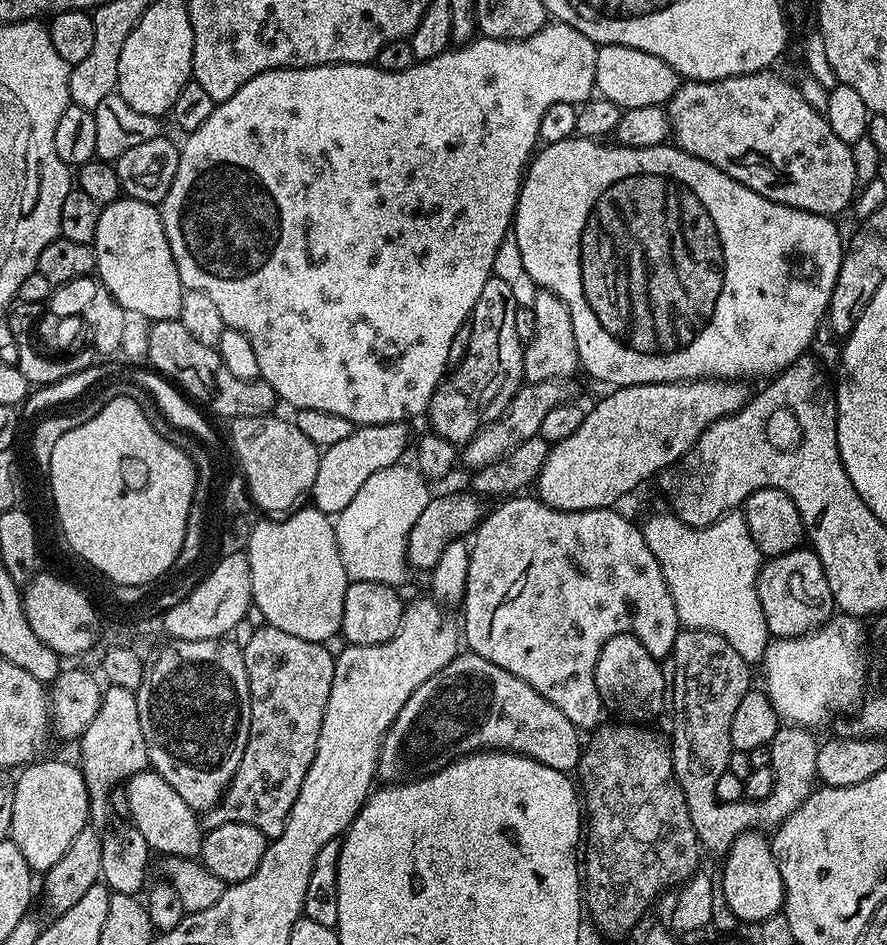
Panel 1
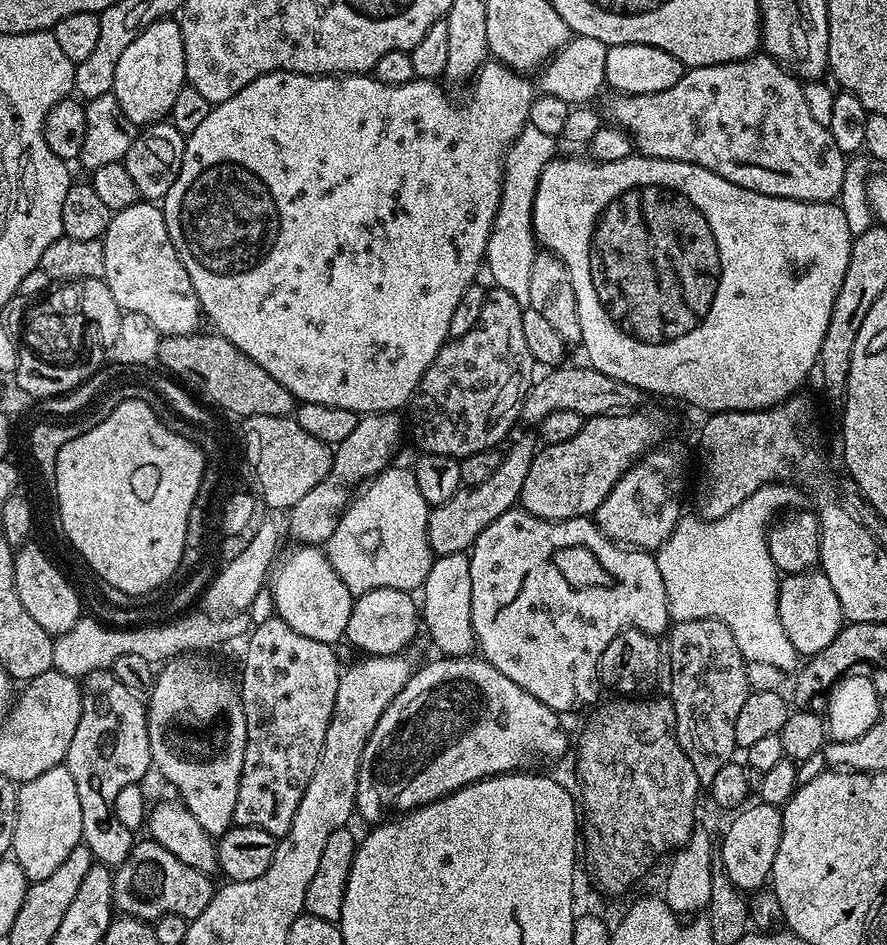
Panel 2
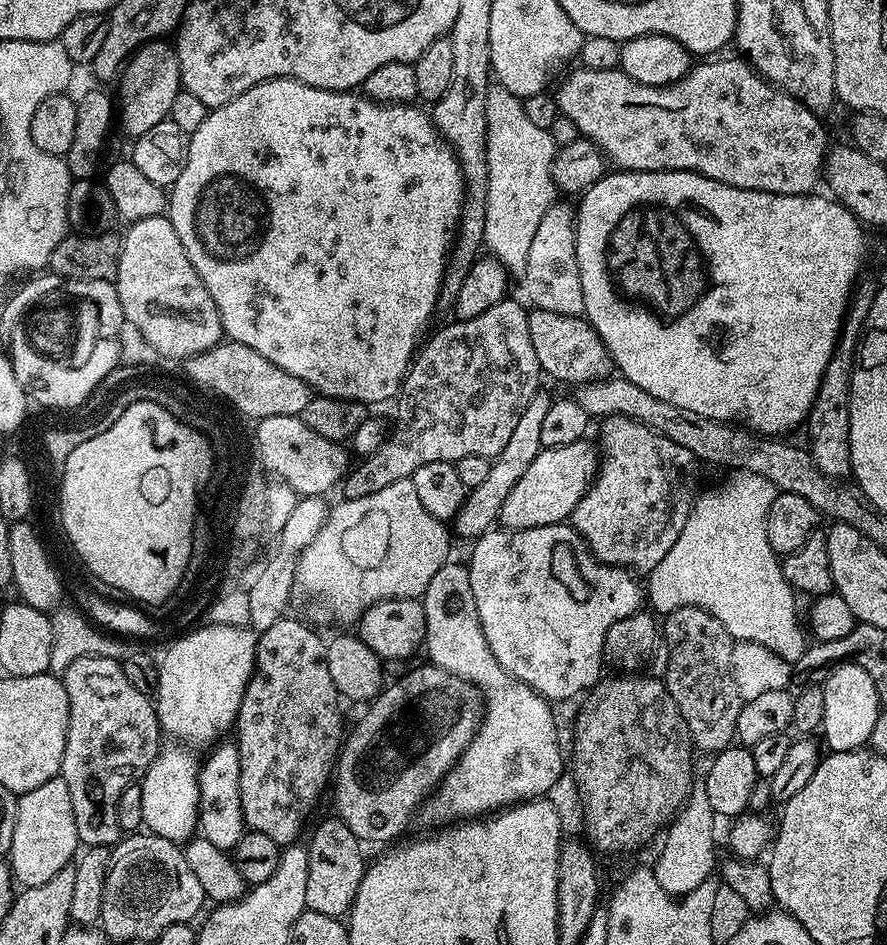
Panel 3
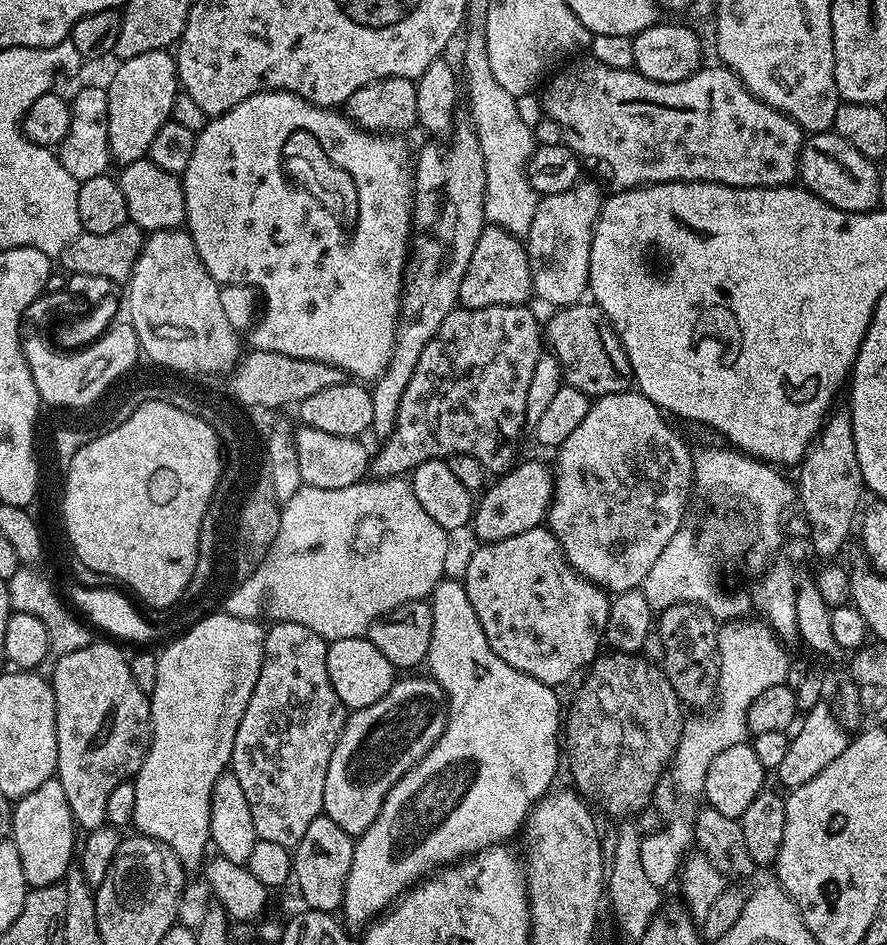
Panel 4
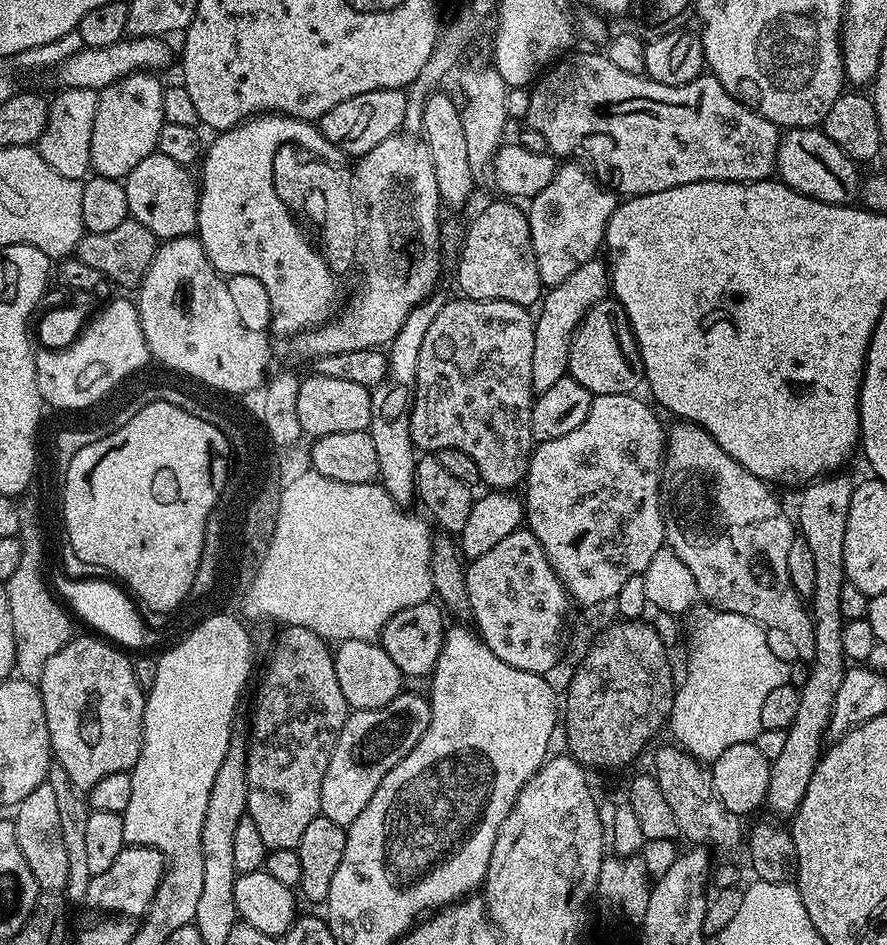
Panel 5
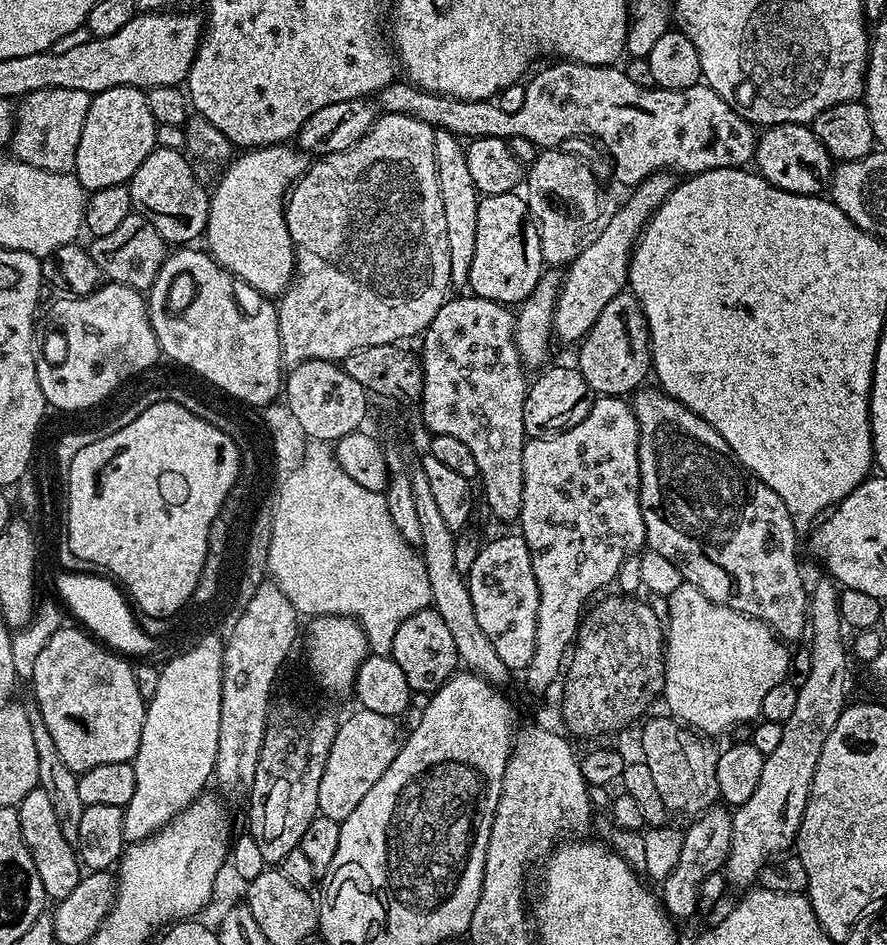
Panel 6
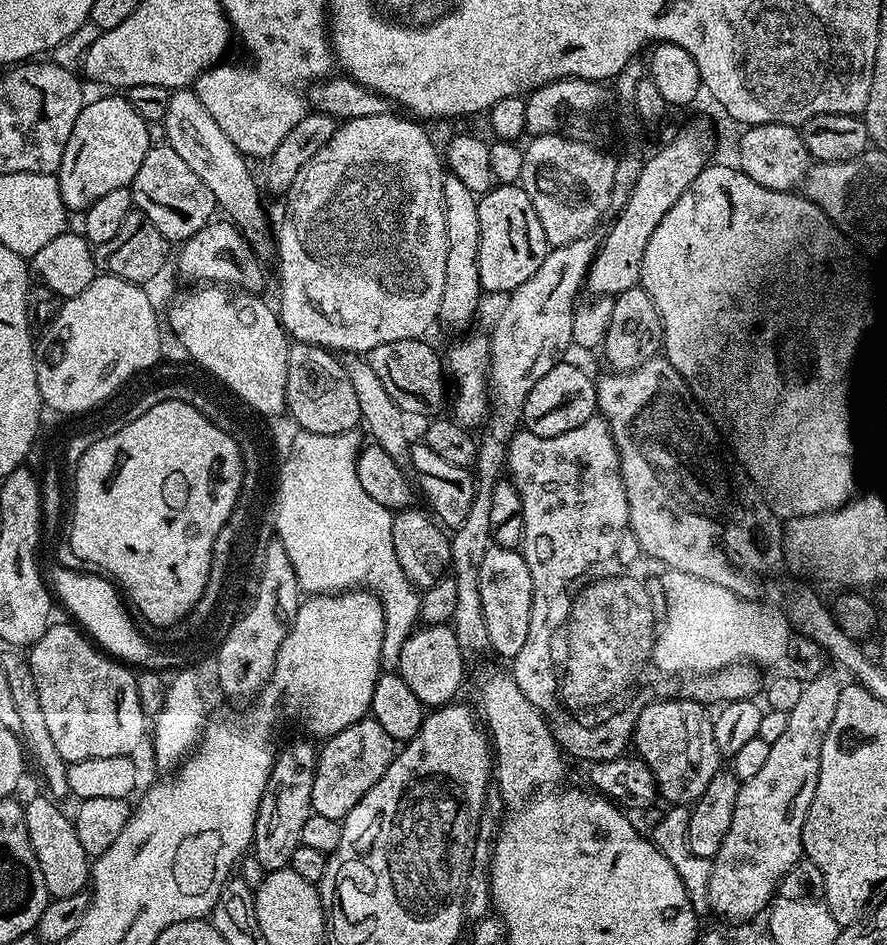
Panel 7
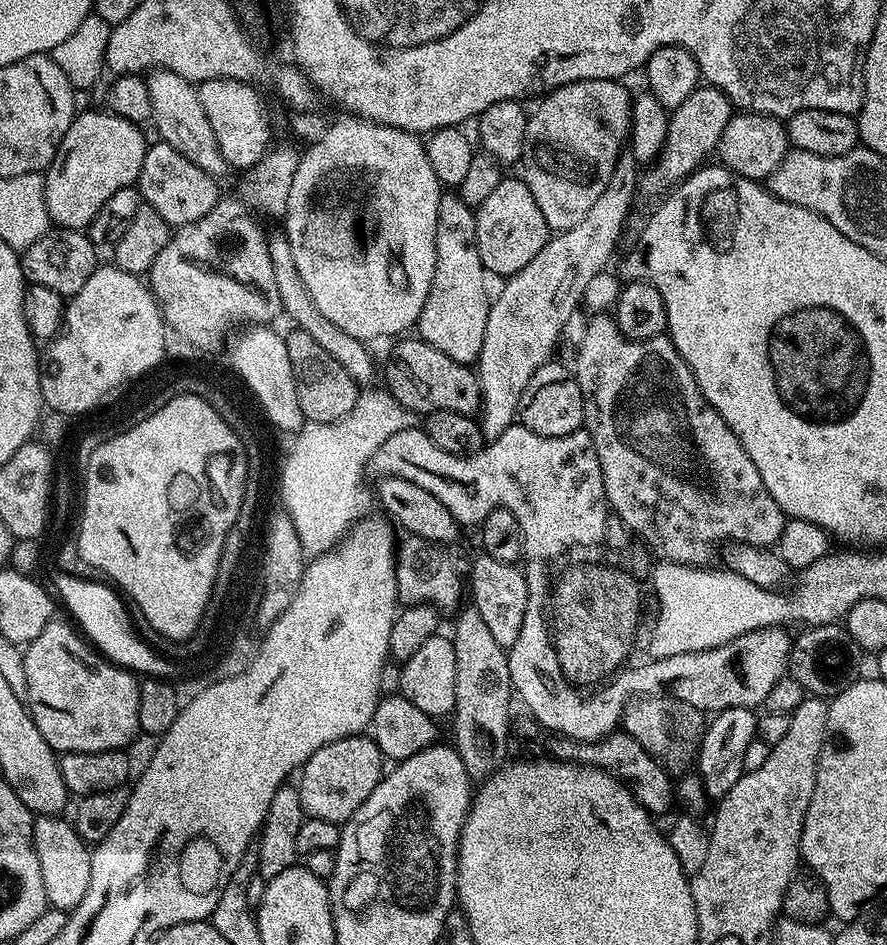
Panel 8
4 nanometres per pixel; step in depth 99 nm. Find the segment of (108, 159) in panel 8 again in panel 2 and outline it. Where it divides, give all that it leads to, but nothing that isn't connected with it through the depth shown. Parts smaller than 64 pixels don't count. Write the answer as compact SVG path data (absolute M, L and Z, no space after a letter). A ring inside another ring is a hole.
M165 18L146 26L146 30L142 30L138 38L126 46L126 50L122 50L122 58L118 58L118 66L114 70L112 93L118 98L118 106L122 106L122 114L126 114L126 118L130 118L130 122L137 126L163 121L171 113L174 98L178 98L178 90L186 87L185 70L186 54L179 23L175 19Z

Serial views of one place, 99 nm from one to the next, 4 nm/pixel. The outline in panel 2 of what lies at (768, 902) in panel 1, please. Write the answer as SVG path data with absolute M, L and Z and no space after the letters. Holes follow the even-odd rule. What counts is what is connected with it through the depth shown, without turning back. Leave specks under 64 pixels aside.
M753 804L736 814L738 816L720 838L727 877L742 892L757 891L767 883L782 834L783 811L775 804Z

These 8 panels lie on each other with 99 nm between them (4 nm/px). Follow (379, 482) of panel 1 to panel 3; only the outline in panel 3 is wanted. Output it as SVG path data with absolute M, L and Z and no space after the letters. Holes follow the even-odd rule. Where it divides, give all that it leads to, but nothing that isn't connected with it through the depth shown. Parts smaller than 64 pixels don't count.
M411 478L407 480L399 480L398 482L390 482L390 486L385 486L382 490L377 490L375 494L366 494L366 498L354 498L353 500L341 499L340 505L333 507L325 518L324 525L314 540L310 542L304 550L301 551L300 560L297 563L296 583L295 587L301 592L304 591L308 596L317 596L320 600L325 600L332 607L332 616L336 620L341 620L344 624L355 625L363 612L370 606L374 606L383 600L410 600L413 598L423 597L424 591L430 584L430 578L437 574L439 568L449 563L448 556L448 532L445 521L434 518L434 514L430 514L430 510L426 510L426 506L422 506L422 502L418 499L418 494L414 490L414 482Z

